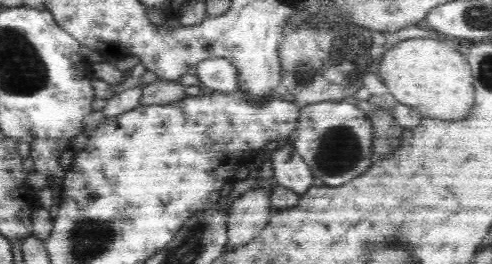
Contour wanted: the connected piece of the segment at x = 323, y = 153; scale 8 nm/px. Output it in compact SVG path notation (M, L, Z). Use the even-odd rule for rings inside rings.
M342 100L308 104L299 110L299 122L291 140L313 176L321 179L324 185L338 187L348 183L376 163L373 124L366 111L366 105Z

